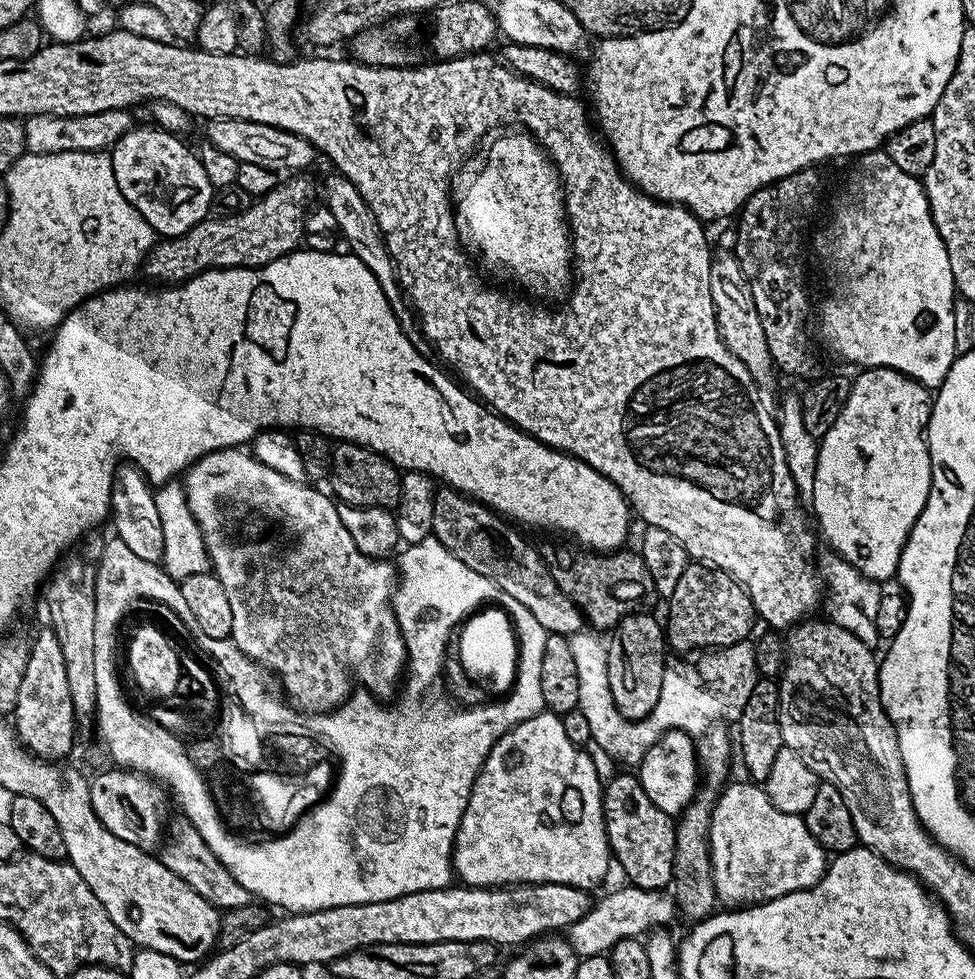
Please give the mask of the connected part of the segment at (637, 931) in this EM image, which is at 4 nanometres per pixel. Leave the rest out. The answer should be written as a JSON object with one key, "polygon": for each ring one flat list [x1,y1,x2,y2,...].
{"polygon":[[633,886,616,888,597,899,592,908,578,922,566,930,568,944,577,957,602,956,611,952,612,947,622,938,640,938,645,934,663,929,672,919,677,919,678,909,673,893,661,889,644,889]]}

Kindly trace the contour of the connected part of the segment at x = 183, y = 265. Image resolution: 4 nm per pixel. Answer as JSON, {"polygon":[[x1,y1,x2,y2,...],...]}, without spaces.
{"polygon":[[288,178,285,182,277,183,274,190,266,195,253,199,252,205,242,214,233,216,218,216,199,220,190,230,186,230,177,236,165,236,159,242,147,249,142,265,145,272,155,283,160,286,175,286,184,283,192,276,202,274,206,270,215,268,261,268,270,262,274,262,283,256,297,251,301,247,306,235,304,231,304,218,309,211,312,200,312,184,308,180,296,180,300,178]]}

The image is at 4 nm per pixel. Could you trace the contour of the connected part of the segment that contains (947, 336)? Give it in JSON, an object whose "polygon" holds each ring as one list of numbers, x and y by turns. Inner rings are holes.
{"polygon":[[877,150,875,152,865,152,863,156,855,161,856,169,852,172,852,177,848,180,848,189,844,192,844,197,836,204,836,209,832,212,832,221,828,224,828,229,824,232,820,244,824,247,824,252,828,255,828,272,832,275,832,280,836,285,832,288,832,293,820,304,820,336,828,343,828,348,836,356,841,356,844,360,849,360,852,364,861,364,861,369,889,368,895,372,900,372,912,380,918,381,929,390,939,389,940,383,946,378,950,366,956,361,955,350,955,307,958,300,956,290,956,277,952,275,950,258,944,245,944,239,938,234,934,226,932,211,928,205,928,196,924,193,923,183,917,177,906,174,906,170,894,166,890,162,887,151]]}

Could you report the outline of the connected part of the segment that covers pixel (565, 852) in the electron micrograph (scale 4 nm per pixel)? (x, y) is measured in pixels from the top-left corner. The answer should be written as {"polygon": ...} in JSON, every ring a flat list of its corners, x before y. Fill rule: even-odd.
{"polygon":[[542,710,534,718,526,718,526,722,515,724,490,750,484,760,480,773,472,787,466,810,460,819,456,831,456,839,452,842,452,871,458,877,459,883,473,888,499,888,513,884,569,884,575,888,592,890,595,884,604,880,610,864,610,851,607,840,607,830,604,828,602,781,594,770,594,764,587,756,585,749,570,742,566,738,566,730,562,730,562,719,557,713]]}

